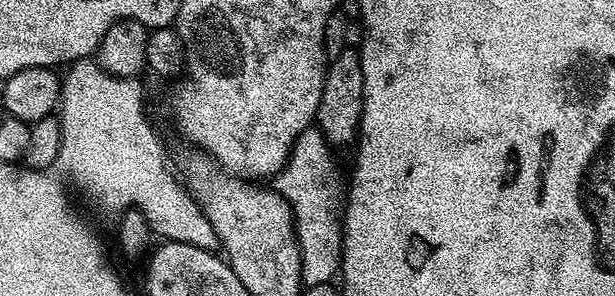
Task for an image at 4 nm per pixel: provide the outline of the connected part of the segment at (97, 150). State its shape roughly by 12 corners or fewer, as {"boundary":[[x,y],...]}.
{"boundary":[[72,61],[68,172],[104,208],[216,252],[144,109],[140,80]]}

